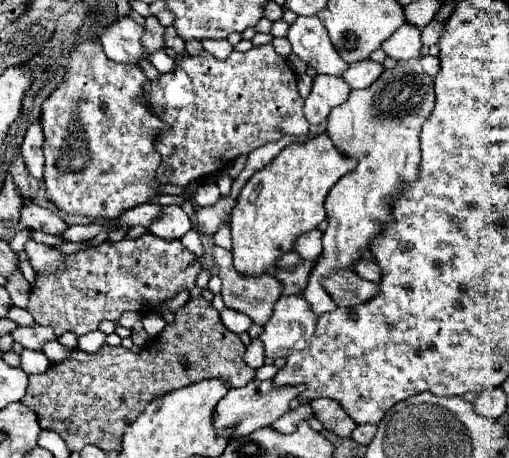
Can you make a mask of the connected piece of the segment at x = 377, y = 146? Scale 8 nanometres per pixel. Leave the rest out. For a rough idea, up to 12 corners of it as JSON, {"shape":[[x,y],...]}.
{"shape":[[419,59],[327,117],[357,159],[325,199],[329,227],[303,297],[335,311],[325,275],[355,271],[421,177],[435,107]]}

